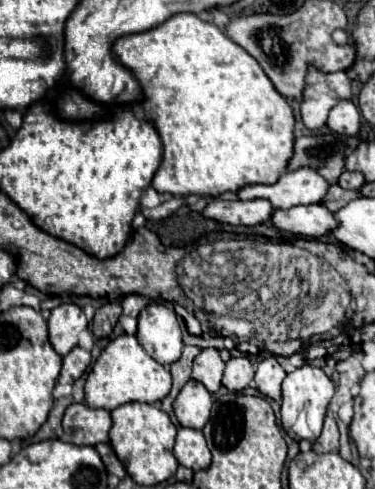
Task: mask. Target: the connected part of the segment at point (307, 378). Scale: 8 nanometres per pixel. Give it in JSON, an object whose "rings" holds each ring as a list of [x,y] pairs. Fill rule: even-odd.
{"rings":[[[305,363],[303,367],[299,367],[293,373],[289,373],[285,377],[285,381],[283,381],[283,403],[281,403],[281,419],[283,419],[285,433],[289,437],[293,437],[293,439],[301,439],[293,431],[293,425],[295,425],[299,413],[305,411],[305,415],[307,415],[307,427],[311,429],[313,437],[319,437],[321,429],[323,429],[323,419],[325,419],[325,413],[327,413],[327,405],[329,405],[333,393],[335,393],[333,381],[319,367],[311,367],[311,365]]]}

